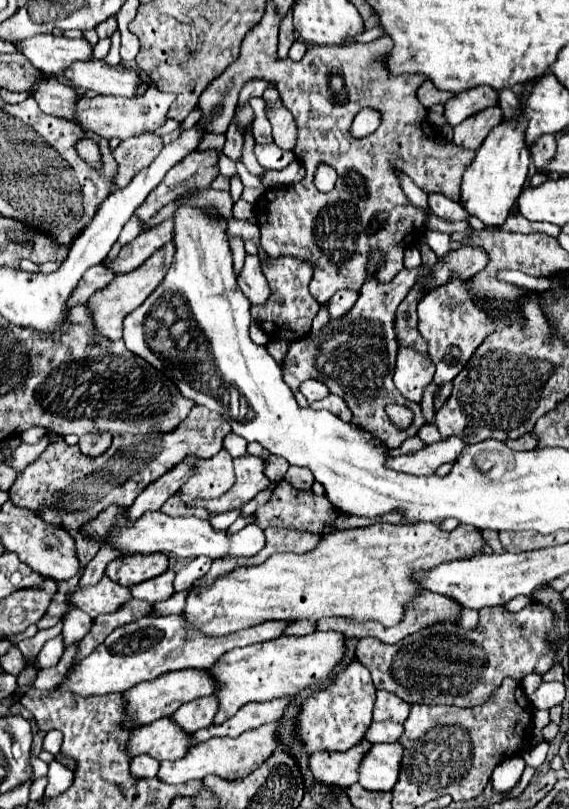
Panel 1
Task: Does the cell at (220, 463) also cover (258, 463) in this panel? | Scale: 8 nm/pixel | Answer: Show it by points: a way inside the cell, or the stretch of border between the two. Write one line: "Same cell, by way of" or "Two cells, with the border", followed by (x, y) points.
Two cells, with the border (196, 502), (198, 499), (218, 498), (229, 491), (229, 488), (233, 486), (235, 481), (234, 459)

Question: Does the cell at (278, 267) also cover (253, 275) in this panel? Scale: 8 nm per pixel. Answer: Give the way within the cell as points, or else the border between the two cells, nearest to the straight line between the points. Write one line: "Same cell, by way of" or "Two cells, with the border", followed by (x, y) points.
Two cells, with the border (252, 307), (261, 307), (268, 304), (271, 297), (271, 287), (269, 282), (267, 282), (267, 278), (265, 278), (265, 273), (262, 269), (263, 264)

